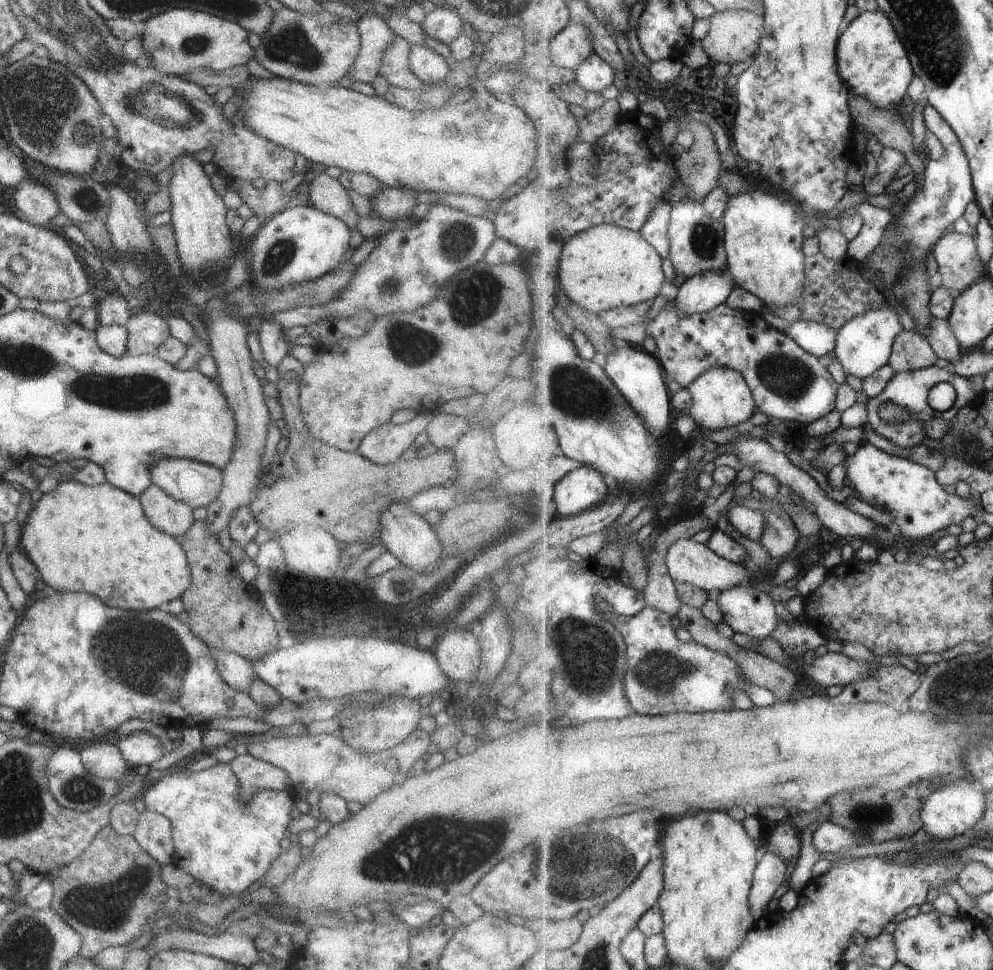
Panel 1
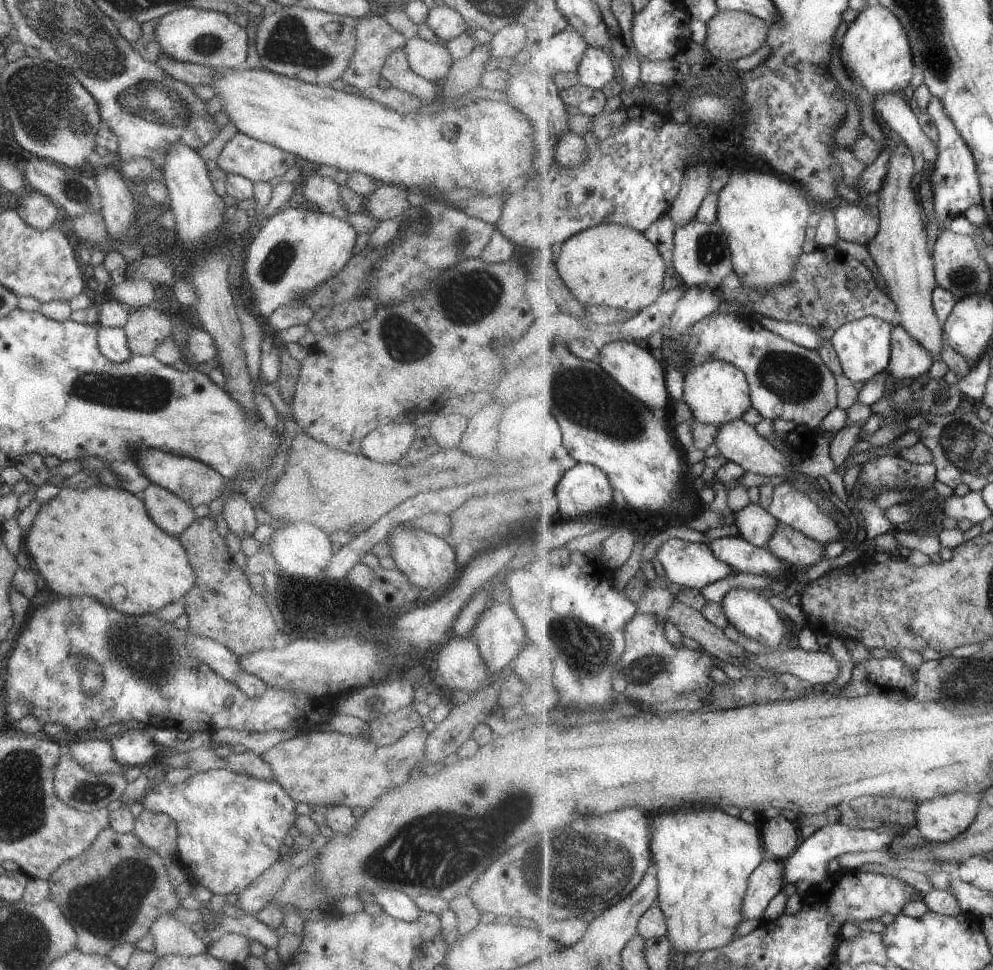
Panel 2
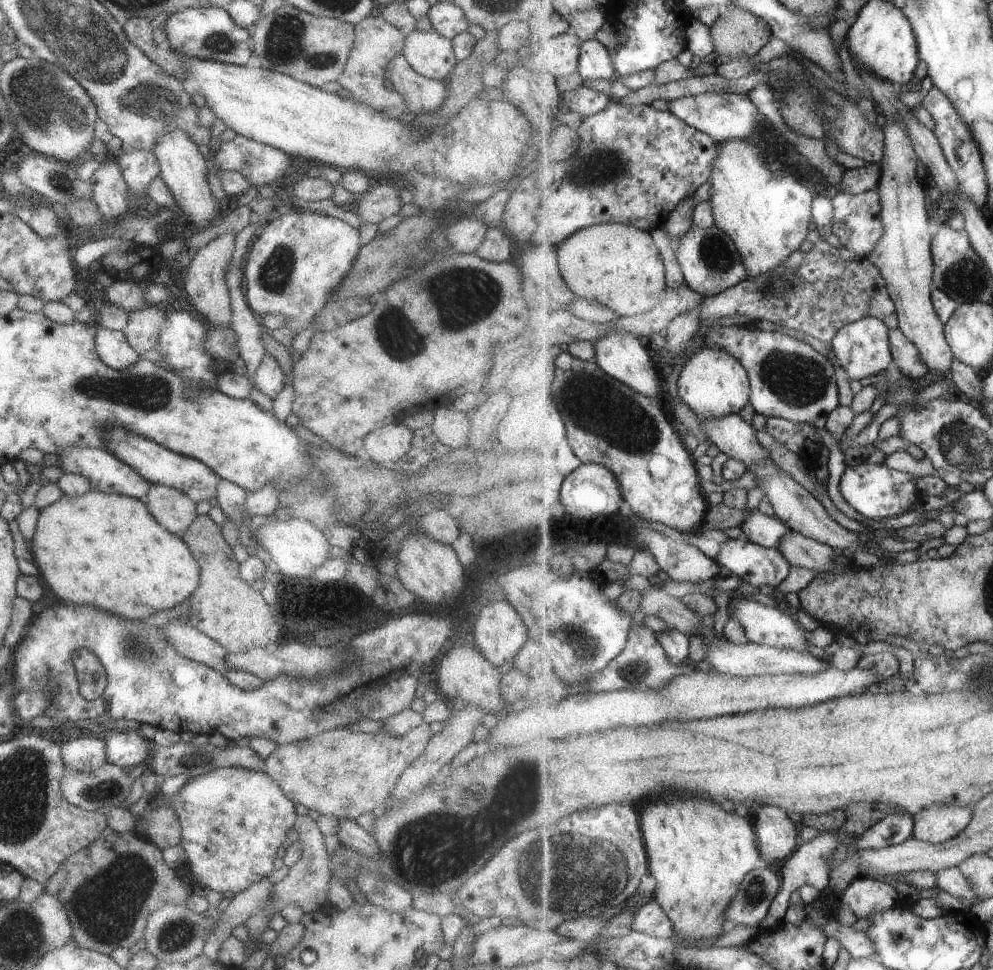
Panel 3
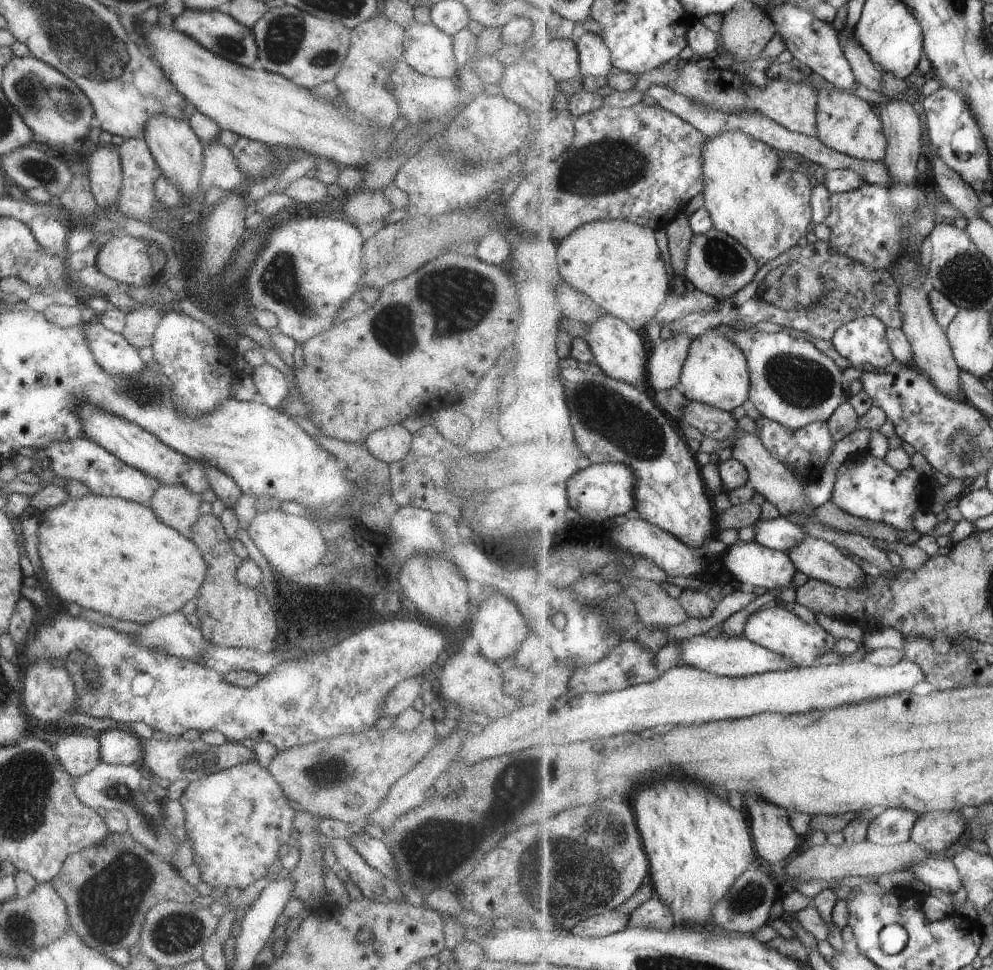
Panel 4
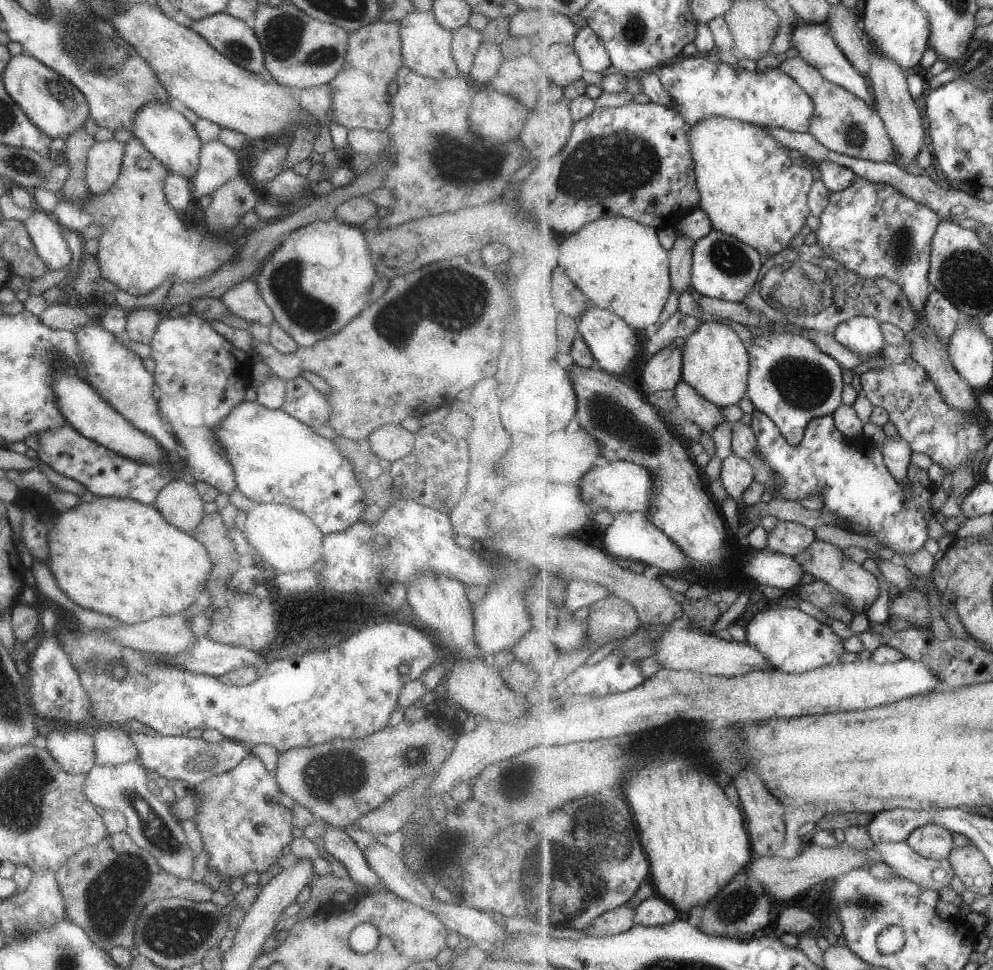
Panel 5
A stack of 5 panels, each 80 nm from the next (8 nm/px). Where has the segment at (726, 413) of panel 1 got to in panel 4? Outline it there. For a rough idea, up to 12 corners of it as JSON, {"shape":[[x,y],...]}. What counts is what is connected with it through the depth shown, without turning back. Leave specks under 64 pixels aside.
{"shape":[[709,329],[694,338],[678,386],[733,412],[750,398],[748,358]]}

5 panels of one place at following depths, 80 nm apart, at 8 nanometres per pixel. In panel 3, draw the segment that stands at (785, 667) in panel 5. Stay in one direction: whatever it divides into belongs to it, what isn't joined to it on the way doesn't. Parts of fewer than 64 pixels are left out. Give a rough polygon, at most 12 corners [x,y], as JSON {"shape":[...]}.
{"shape":[[746,597],[731,601],[749,642],[808,652],[831,646],[823,626],[807,631],[794,615]]}

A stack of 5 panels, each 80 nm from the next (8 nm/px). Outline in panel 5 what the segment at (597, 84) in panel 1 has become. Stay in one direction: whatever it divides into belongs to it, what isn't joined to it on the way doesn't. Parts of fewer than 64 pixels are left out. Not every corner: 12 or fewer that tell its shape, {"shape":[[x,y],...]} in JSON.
{"shape":[[591,27],[573,45],[584,70],[613,70],[607,47]]}

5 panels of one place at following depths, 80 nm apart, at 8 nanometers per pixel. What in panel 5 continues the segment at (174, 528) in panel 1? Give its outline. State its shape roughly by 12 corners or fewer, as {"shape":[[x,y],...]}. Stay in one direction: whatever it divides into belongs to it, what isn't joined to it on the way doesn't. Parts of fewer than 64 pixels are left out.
{"shape":[[171,480],[151,506],[171,526],[190,531],[204,515],[193,484]]}

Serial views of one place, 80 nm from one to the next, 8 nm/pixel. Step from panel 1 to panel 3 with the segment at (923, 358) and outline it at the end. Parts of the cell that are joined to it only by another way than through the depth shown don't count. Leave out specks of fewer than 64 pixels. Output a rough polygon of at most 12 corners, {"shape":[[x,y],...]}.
{"shape":[[897,327],[892,357],[901,374],[919,380],[929,372],[917,346]]}

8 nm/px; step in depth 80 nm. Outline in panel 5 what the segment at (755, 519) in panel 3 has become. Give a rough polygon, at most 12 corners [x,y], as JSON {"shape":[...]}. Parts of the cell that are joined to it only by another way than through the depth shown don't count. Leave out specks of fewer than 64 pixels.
{"shape":[[790,521],[767,533],[767,548],[796,558],[816,539]]}

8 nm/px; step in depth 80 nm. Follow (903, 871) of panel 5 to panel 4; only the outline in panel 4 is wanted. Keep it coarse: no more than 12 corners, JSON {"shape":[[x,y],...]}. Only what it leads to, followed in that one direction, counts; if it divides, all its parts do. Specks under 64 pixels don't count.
{"shape":[[929,858],[909,870],[931,892],[952,896],[964,888],[957,865]]}

